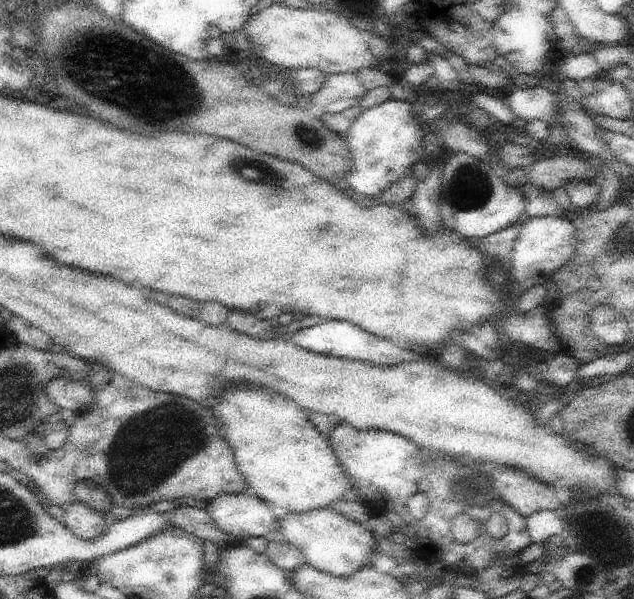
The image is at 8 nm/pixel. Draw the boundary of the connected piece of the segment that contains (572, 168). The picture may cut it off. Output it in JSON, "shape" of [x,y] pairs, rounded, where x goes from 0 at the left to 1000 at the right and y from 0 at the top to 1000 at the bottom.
{"shape":[[[874,260],[874,264],[852,264],[830,277],[826,297],[830,307],[855,314],[861,321],[874,321],[877,314],[890,314],[890,304],[899,297],[924,297],[937,294],[927,267],[899,264],[899,260]]]}

